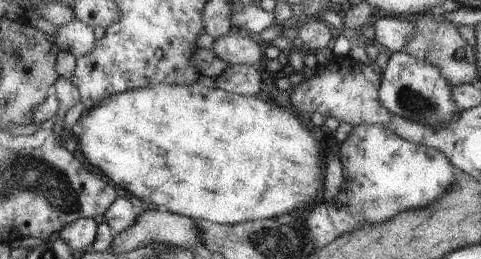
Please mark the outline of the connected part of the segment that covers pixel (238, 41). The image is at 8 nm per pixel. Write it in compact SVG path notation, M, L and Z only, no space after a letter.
M232 30L230 33L222 34L220 38L214 38L211 51L232 66L246 64L260 67L263 48L257 37L241 30Z

